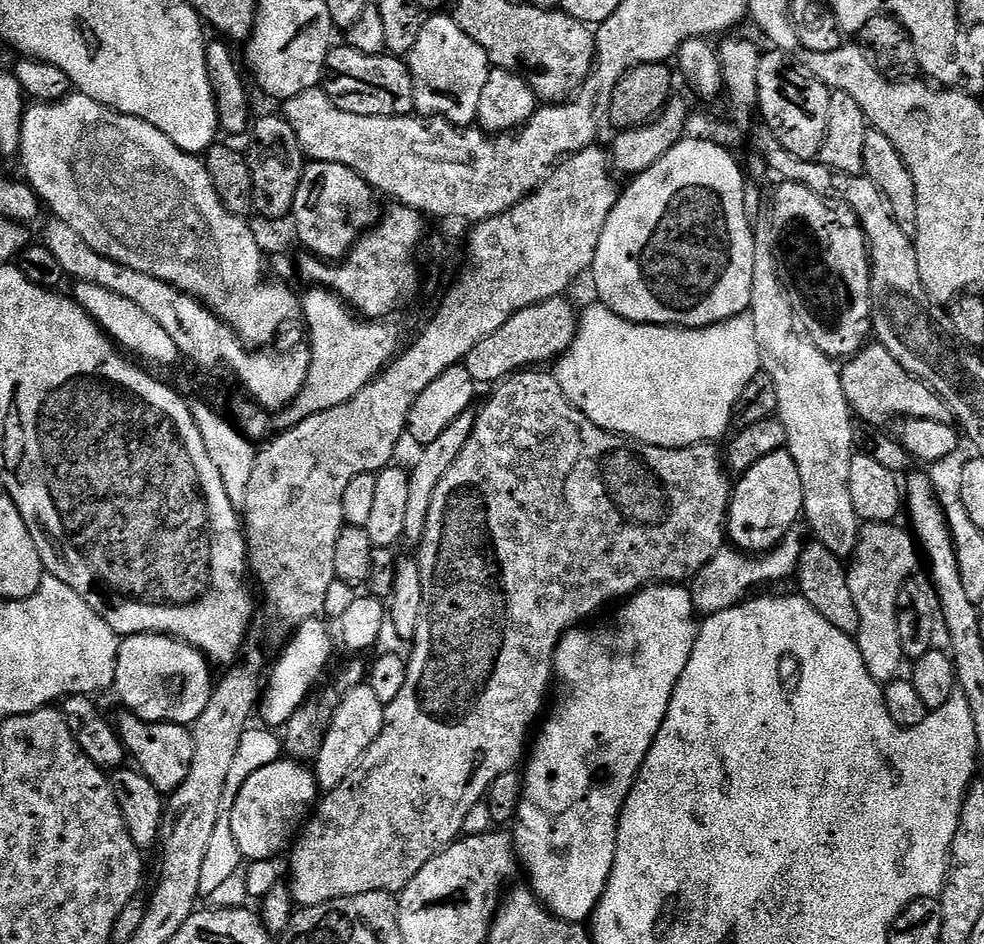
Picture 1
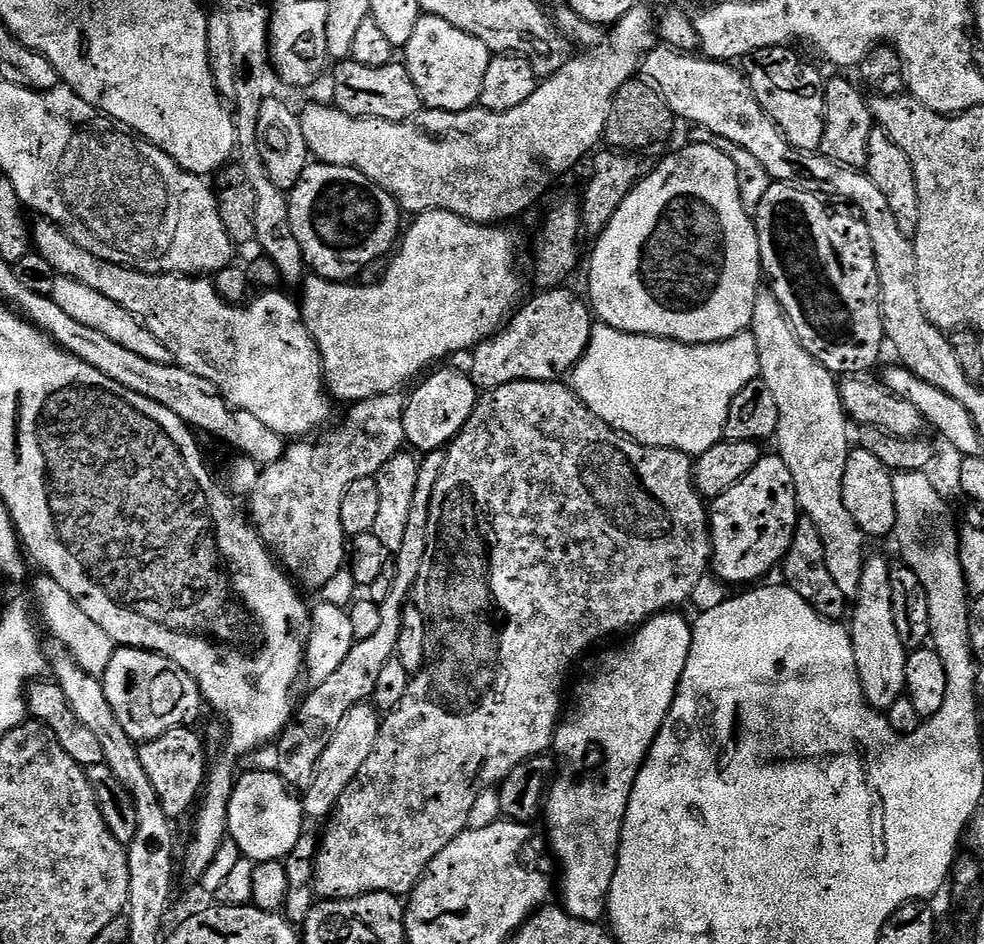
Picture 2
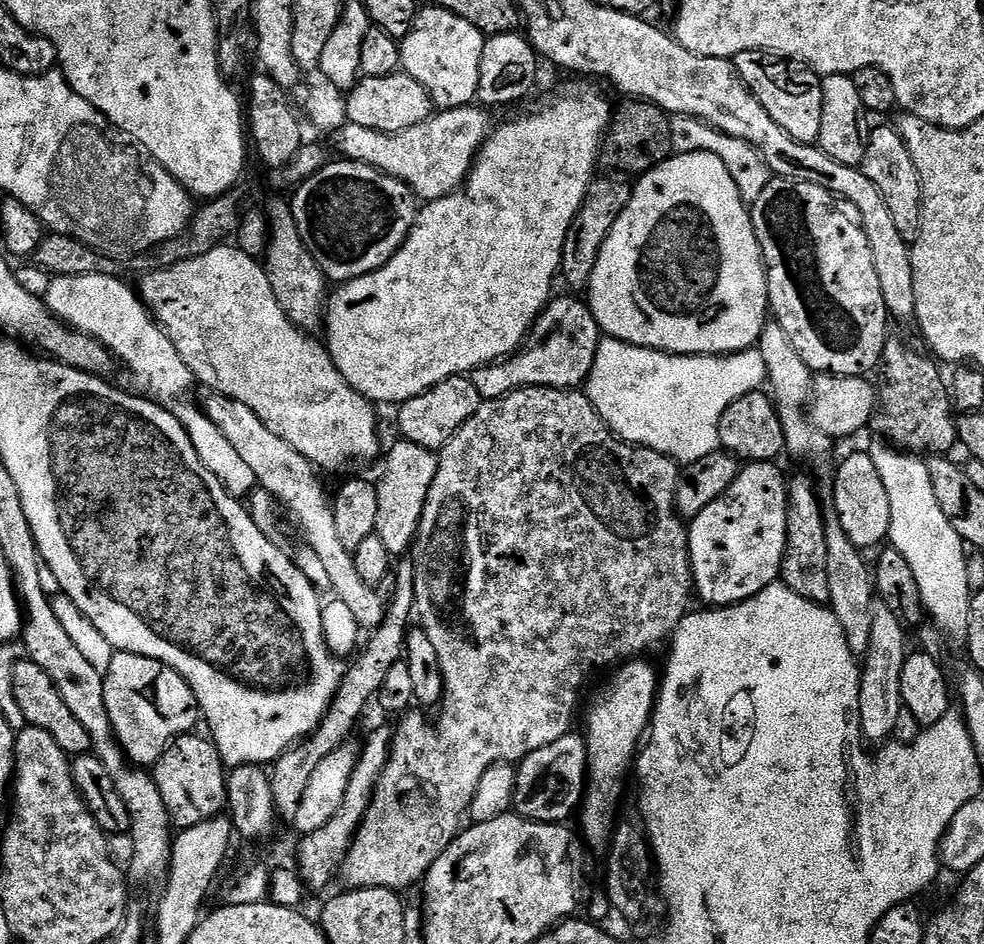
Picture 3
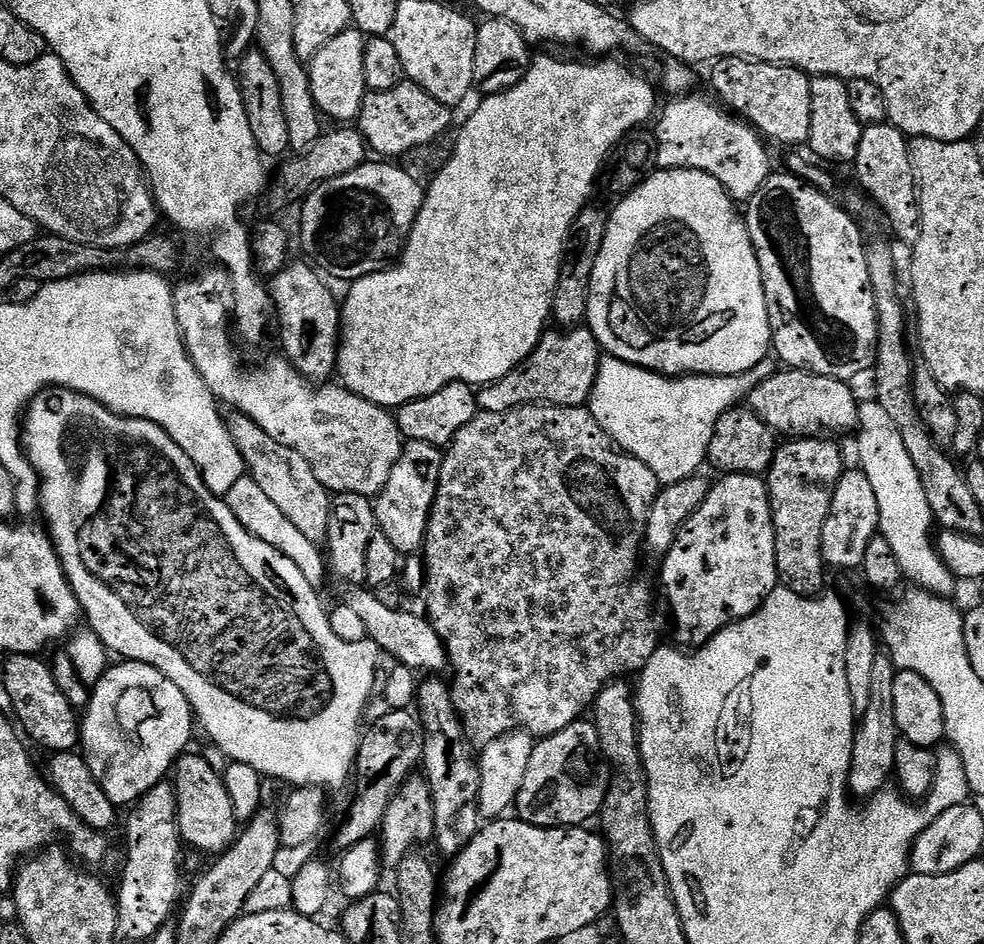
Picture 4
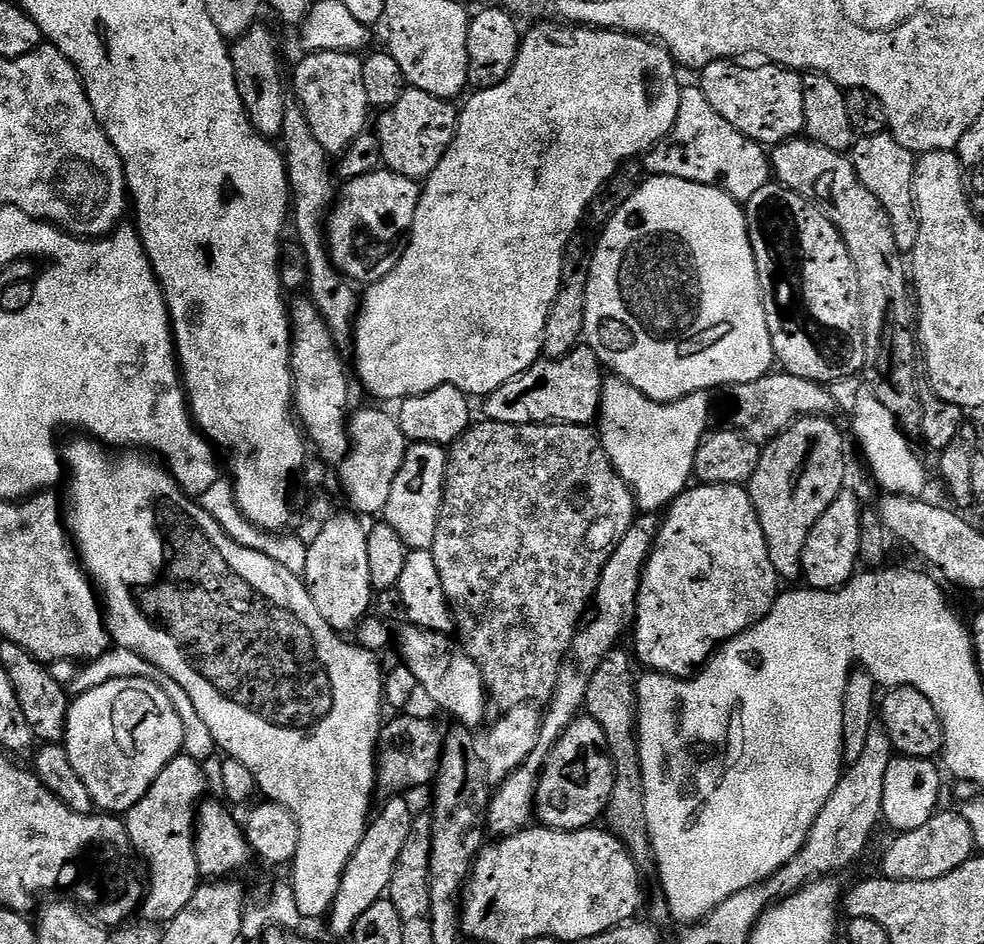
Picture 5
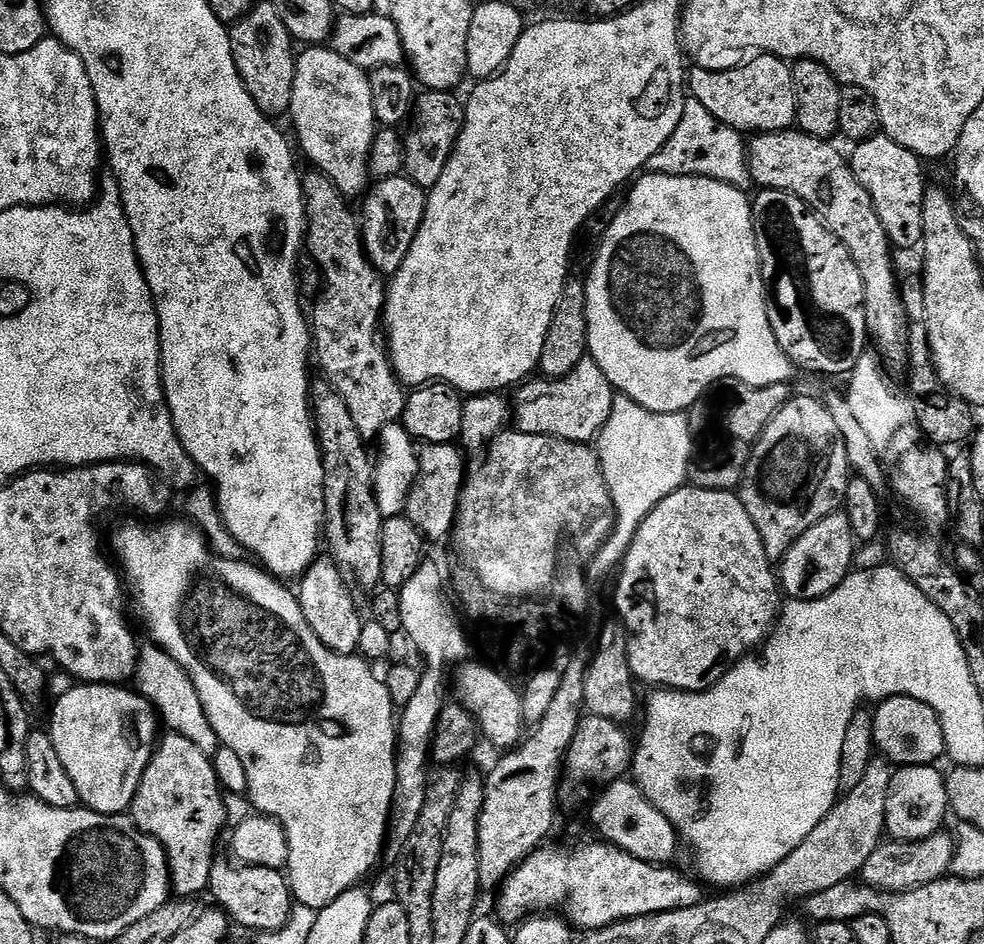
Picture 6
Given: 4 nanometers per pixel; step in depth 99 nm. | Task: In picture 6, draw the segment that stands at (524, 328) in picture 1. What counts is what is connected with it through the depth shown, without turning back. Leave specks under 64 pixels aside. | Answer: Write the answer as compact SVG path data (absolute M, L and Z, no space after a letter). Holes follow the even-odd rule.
M591 358L578 362L570 374L557 380L529 378L515 392L516 397L510 400L510 416L515 431L586 445L591 445L603 432L617 398L611 382L606 374L602 374L602 366Z

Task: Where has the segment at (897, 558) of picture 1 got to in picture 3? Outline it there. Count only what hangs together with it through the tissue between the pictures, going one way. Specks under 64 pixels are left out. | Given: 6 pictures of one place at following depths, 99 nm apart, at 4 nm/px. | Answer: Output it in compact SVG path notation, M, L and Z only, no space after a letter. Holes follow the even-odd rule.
M877 602L872 610L874 622L870 629L870 646L868 655L863 657L862 671L860 674L860 731L863 732L865 741L887 741L895 733L898 726L898 714L902 707L900 691L902 690L902 666L906 649L904 649L904 636L906 630L886 610L886 606Z

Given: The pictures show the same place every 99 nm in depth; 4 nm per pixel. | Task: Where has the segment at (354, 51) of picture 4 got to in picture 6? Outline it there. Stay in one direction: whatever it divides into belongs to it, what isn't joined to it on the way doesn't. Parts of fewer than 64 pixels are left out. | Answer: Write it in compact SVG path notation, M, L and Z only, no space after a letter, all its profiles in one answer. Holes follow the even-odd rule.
M308 46L303 51L296 57L294 90L288 107L296 131L295 143L298 148L300 143L305 158L312 163L309 165L330 178L341 195L359 197L370 184L368 162L378 131L369 73L342 58L331 46Z

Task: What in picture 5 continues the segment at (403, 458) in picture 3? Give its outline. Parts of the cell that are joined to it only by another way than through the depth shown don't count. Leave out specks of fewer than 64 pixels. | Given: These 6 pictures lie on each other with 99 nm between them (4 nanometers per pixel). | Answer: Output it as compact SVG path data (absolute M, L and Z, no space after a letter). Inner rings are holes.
M409 443L402 462L402 470L390 490L390 502L382 513L383 523L394 526L402 542L413 552L430 550L434 546L434 534L438 530L438 518L444 501L444 483L448 477L449 453L439 444Z

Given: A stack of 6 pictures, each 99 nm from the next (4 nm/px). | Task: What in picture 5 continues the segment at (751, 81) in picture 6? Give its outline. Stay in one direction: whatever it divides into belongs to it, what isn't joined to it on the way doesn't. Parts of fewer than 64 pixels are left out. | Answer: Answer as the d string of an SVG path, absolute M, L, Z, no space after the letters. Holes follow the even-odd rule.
M735 59L712 60L699 73L698 87L706 94L706 102L730 122L746 138L765 146L783 144L804 132L802 110L802 76L799 71L781 68L771 62L760 62L757 68L747 68Z

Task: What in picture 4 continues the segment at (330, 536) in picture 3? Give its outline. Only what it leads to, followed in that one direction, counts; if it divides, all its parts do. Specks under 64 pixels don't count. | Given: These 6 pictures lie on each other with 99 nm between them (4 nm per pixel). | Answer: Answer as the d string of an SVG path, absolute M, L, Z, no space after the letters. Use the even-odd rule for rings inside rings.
M233 411L231 415L232 417L227 417L226 423L232 441L234 446L238 446L245 469L254 482L258 483L263 493L286 514L286 518L306 534L310 542L323 545L328 539L332 496L328 489L322 486L322 482L318 482L318 474L314 474L310 462L306 462L306 458L302 458L298 450L290 450L290 446L282 446L282 442L274 442L274 438L270 438L270 434L262 430L262 426L255 424L243 412ZM356 590L352 597L347 597L346 603L362 618L367 632L367 639L373 640L379 646L381 653L393 656L396 664L404 664L420 674L440 674L449 667L448 652L443 642L438 638L431 620L423 615L415 616L409 610L386 610L378 602L375 591Z

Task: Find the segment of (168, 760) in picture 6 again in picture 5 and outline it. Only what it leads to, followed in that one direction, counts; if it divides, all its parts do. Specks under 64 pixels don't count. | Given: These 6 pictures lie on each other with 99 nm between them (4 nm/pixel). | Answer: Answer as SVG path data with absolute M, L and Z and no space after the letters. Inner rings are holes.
M175 756L154 778L150 790L126 814L128 837L146 869L146 891L138 909L147 923L163 926L194 898L202 877L196 857L196 809L205 799L204 768L194 758ZM145 864L145 865L144 865ZM148 867L148 872L147 868Z

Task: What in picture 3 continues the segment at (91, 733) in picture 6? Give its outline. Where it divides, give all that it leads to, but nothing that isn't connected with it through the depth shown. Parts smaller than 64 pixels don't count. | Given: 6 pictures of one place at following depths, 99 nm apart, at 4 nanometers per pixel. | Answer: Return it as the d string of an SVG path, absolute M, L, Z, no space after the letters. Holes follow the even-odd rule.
M116 652L110 662L110 670L104 678L104 689L106 710L110 714L116 741L122 745L128 759L137 766L155 765L157 758L177 736L191 733L195 729L192 727L198 722L201 723L202 713L188 683L170 666L154 658L146 658L133 652Z

